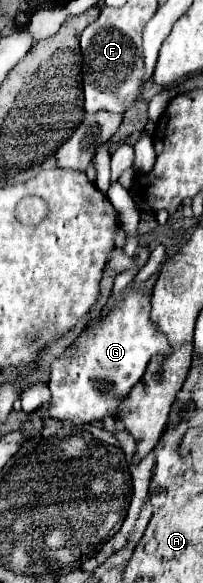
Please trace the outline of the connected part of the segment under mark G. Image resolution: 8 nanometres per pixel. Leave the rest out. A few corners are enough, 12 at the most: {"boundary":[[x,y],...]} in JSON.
{"boundary":[[150,293],[124,295],[54,361],[50,417],[116,417],[170,353]]}

